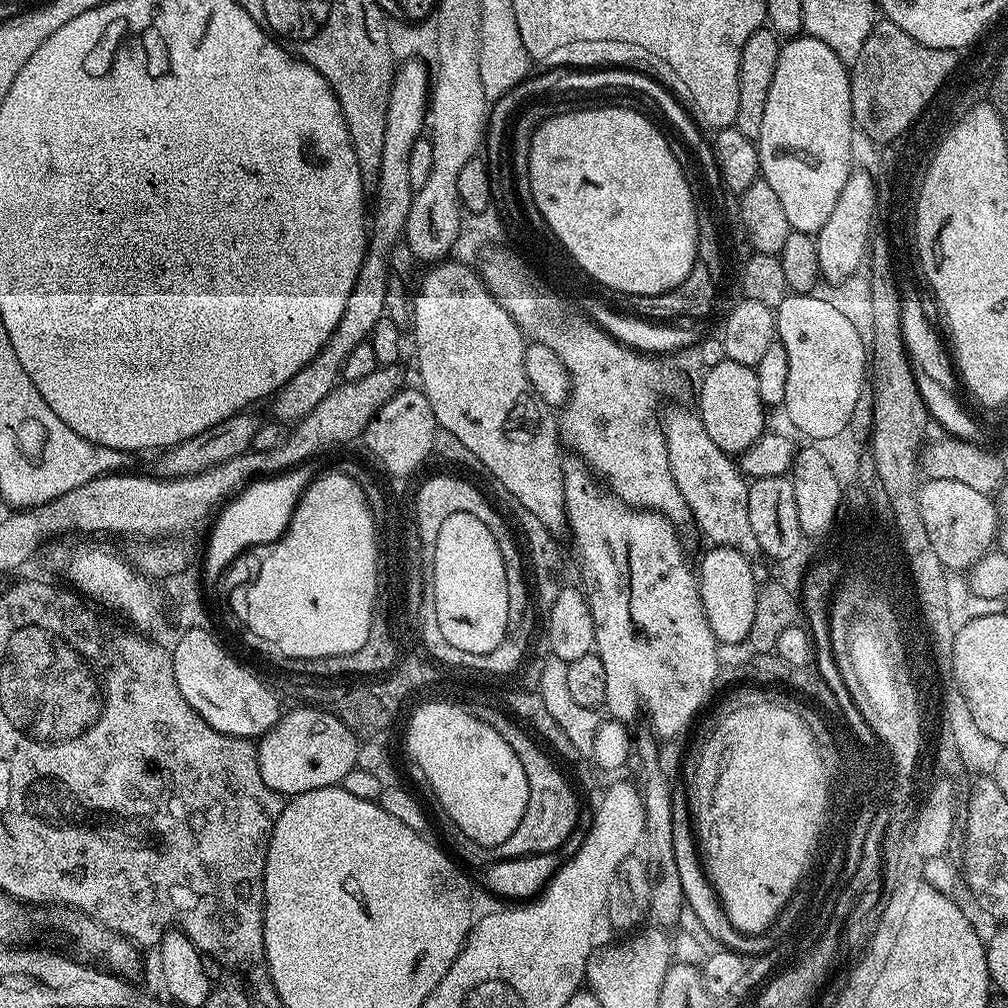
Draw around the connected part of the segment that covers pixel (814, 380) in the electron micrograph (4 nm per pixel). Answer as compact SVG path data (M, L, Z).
M789 294L785 296L779 306L774 309L776 314L776 338L778 343L786 350L786 359L790 365L790 371L786 377L786 398L782 405L782 411L788 415L789 422L792 423L802 435L809 436L809 438L812 439L809 441L812 442L819 442L822 439L831 438L834 434L839 434L842 430L846 430L852 420L852 415L858 406L858 402L865 395L864 372L866 376L866 345L862 338L858 336L857 330L854 330L853 323L851 323L837 307L832 306L828 298L825 298L824 296L822 298L818 295L819 294Z

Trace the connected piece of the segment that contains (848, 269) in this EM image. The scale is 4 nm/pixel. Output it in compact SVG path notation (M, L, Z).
M854 170L846 178L846 186L842 186L834 211L830 213L830 218L826 218L826 226L822 226L822 230L814 236L820 275L825 281L829 280L829 285L841 284L861 271L860 263L863 265L869 255L872 219L875 216L876 184L866 173Z

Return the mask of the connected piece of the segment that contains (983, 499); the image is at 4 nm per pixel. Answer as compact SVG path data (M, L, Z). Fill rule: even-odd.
M950 478L925 479L919 485L918 501L923 525L934 551L948 570L971 569L976 561L993 551L998 540L1000 518L996 515L993 497L979 492L963 482L950 482Z

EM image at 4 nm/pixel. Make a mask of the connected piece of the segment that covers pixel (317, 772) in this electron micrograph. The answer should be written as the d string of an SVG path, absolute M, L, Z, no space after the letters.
M307 706L292 707L281 715L280 721L266 735L259 737L256 744L262 782L285 798L339 786L342 778L356 767L356 755L360 749L358 736L332 713Z

